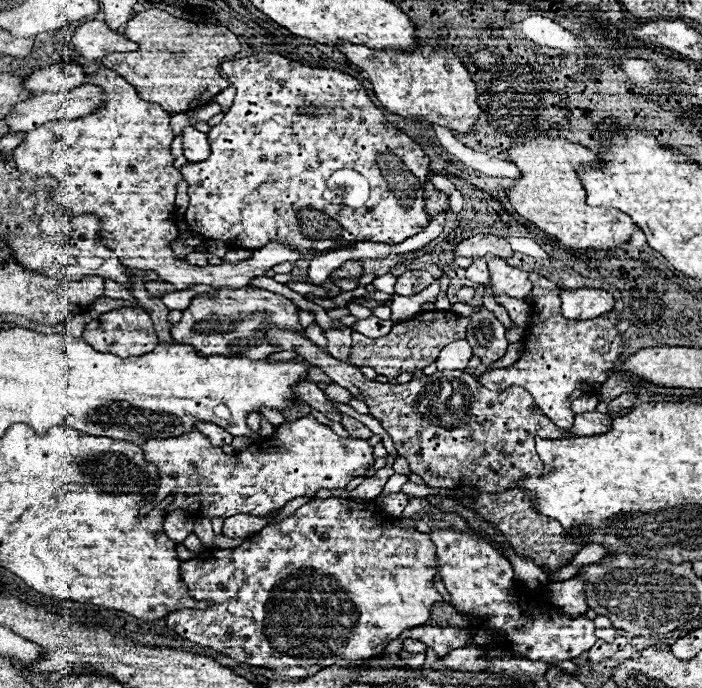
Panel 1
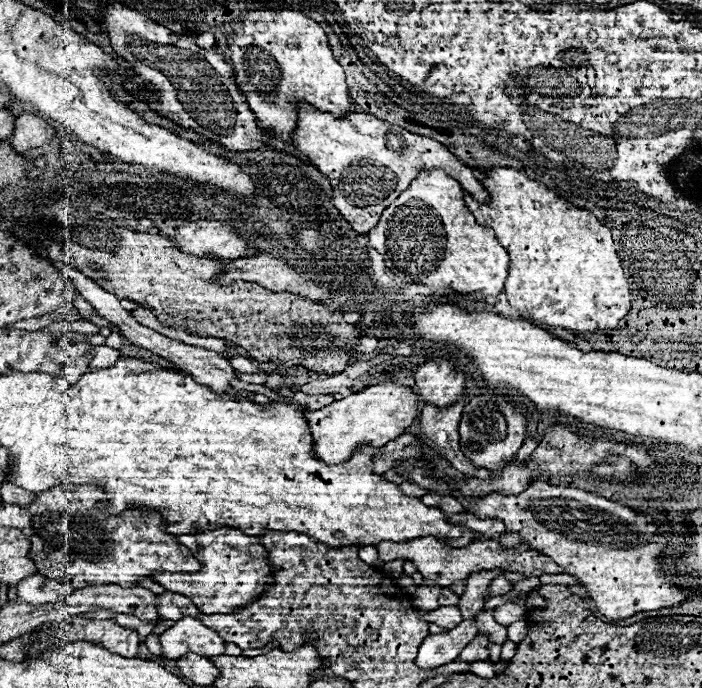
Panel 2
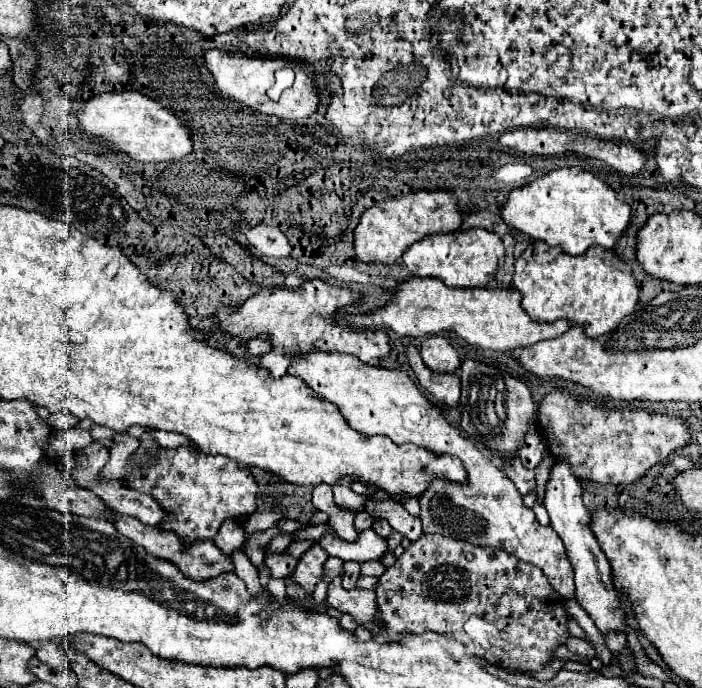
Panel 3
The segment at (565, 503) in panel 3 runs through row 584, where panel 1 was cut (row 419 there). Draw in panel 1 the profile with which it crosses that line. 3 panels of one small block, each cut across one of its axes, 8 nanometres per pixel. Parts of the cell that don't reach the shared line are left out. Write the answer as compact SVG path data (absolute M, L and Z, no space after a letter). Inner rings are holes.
M594 410L576 414L576 422L570 432L574 436L596 436L596 434L606 434L610 428L612 428L612 416Z

